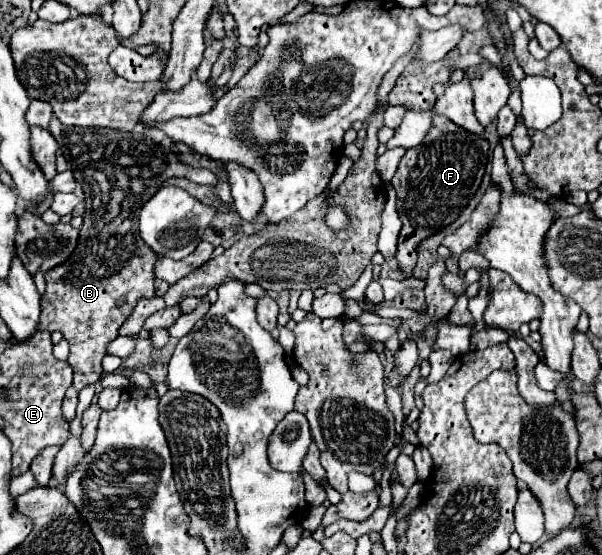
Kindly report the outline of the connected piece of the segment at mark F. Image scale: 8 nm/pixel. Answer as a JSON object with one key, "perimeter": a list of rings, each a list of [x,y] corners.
{"perimeter":[[[435,113],[423,143],[405,151],[397,173],[391,179],[397,191],[397,213],[403,221],[397,261],[405,277],[411,277],[421,241],[449,227],[477,193],[487,165],[487,151],[489,143],[483,137],[463,131],[447,117]]]}

